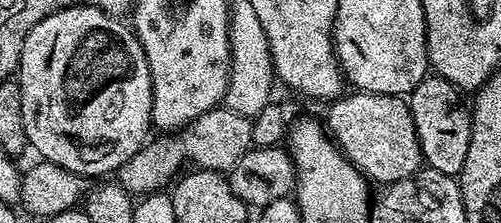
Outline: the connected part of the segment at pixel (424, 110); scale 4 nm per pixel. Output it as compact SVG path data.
M427 75L408 94L409 110L419 135L419 147L424 164L448 177L457 177L467 163L467 147L471 143L471 113L461 106L458 90L451 82L436 75Z

